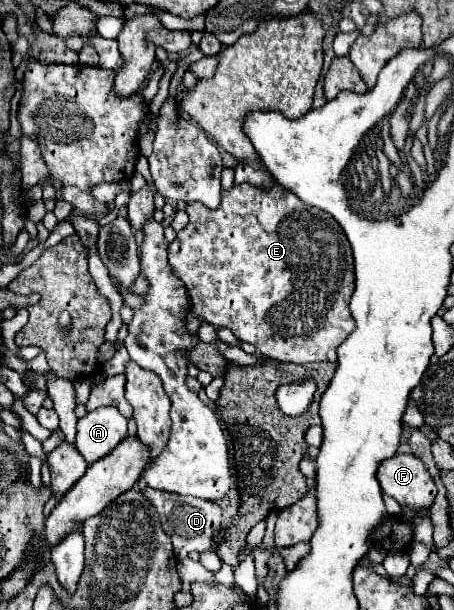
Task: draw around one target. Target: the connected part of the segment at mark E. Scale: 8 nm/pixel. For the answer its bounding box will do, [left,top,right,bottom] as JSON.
[168,184,356,364]

